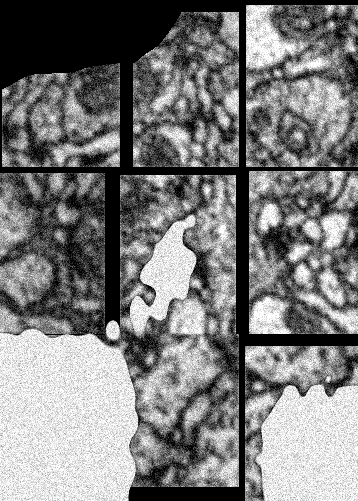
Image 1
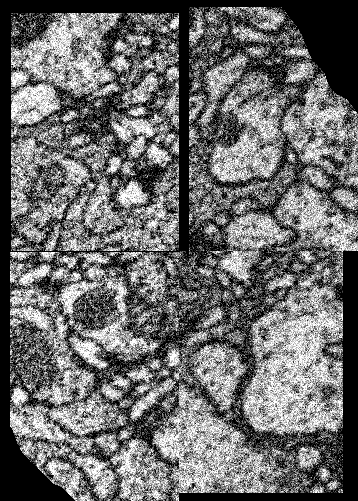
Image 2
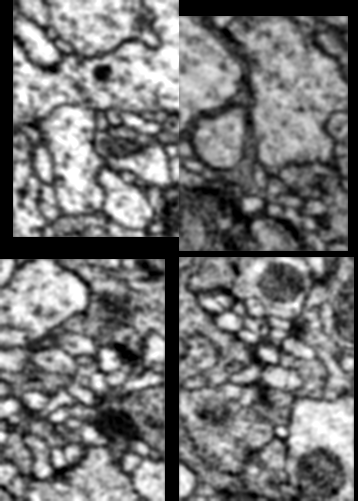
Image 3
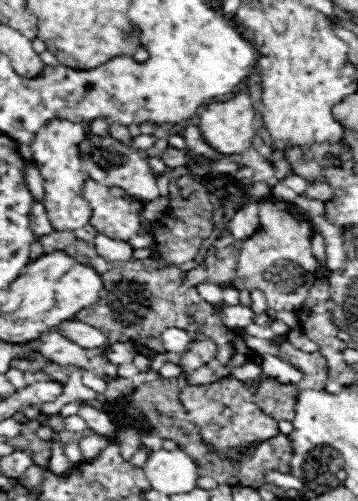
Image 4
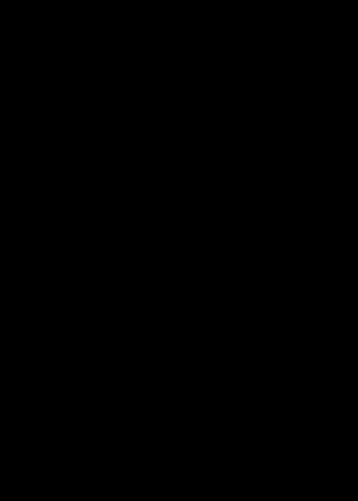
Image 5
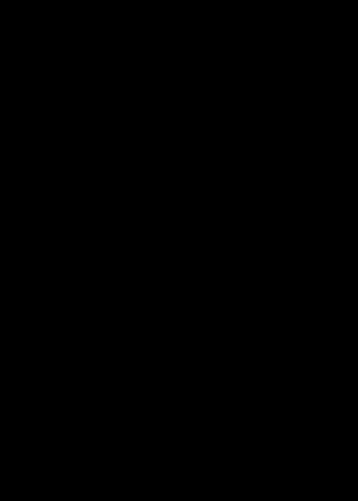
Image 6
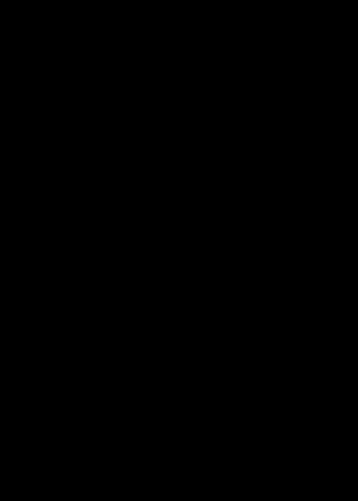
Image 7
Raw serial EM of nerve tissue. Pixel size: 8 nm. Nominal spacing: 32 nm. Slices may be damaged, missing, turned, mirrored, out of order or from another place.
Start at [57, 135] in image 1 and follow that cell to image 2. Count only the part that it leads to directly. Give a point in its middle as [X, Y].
[95, 413]

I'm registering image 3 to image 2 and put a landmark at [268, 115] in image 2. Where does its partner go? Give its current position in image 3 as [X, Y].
[8, 301]

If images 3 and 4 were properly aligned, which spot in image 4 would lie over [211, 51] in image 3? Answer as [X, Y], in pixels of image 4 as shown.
[221, 35]

